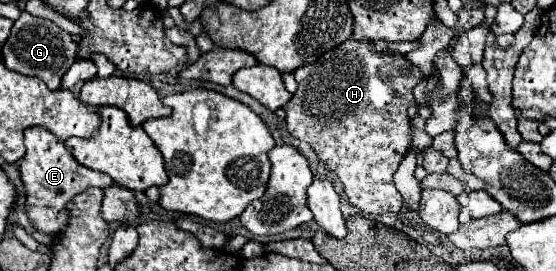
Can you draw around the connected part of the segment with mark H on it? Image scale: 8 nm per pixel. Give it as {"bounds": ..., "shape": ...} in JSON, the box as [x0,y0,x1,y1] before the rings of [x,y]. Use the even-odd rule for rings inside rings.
{"bounds":[286,39,418,213],"shape":[[[346,39],[332,51],[326,51],[316,63],[300,67],[294,77],[298,83],[296,93],[286,103],[286,129],[292,137],[306,141],[326,167],[340,179],[348,203],[362,213],[398,213],[402,209],[402,197],[394,187],[394,173],[410,151],[412,131],[408,107],[414,105],[412,89],[418,85],[418,75],[400,73],[402,61],[398,55],[380,55],[370,41]]]}

